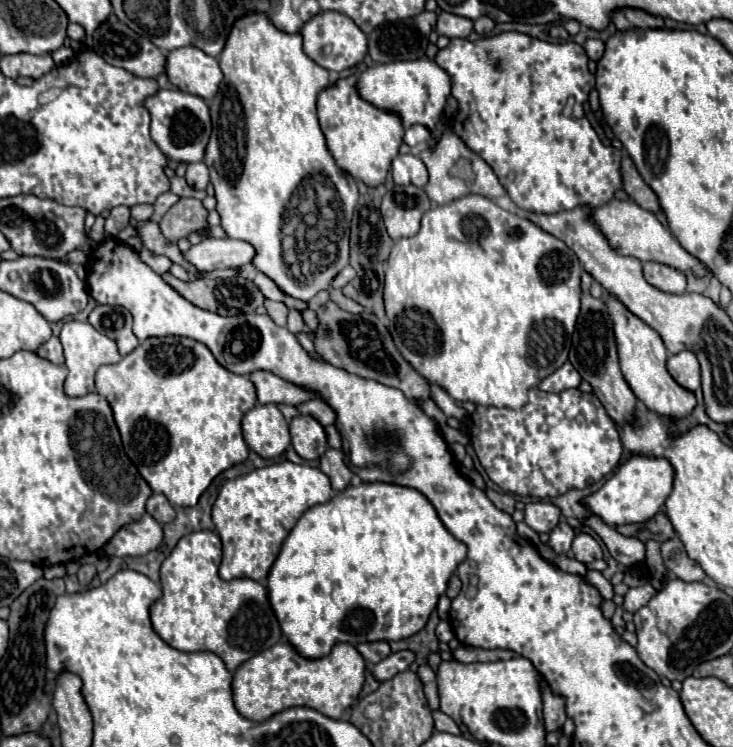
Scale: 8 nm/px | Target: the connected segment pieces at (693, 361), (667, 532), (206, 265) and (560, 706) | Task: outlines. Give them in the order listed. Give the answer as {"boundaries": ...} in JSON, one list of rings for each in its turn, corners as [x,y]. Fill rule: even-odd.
{"boundaries":[[[[680,351],[676,355],[670,355],[666,367],[674,381],[684,389],[696,391],[700,387],[700,365],[692,351]]],[[[660,511],[656,517],[648,519],[646,523],[636,523],[636,525],[624,525],[624,527],[618,527],[618,531],[622,535],[628,535],[628,537],[636,537],[640,541],[648,541],[648,539],[654,539],[654,541],[666,541],[666,539],[672,539],[676,535],[668,515],[664,515],[664,511]]],[[[206,237],[200,245],[192,245],[184,257],[198,269],[212,271],[224,267],[242,267],[252,263],[256,249],[250,243],[238,239],[212,239]]],[[[548,685],[544,687],[544,721],[546,721],[546,731],[556,731],[566,721],[564,699],[556,697]]]]}

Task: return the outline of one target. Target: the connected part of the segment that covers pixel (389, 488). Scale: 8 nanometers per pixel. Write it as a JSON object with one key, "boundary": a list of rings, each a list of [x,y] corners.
{"boundary":[[[394,483],[348,485],[328,503],[308,509],[294,525],[268,575],[268,599],[282,633],[294,649],[318,659],[336,643],[400,641],[424,629],[438,599],[446,593],[448,579],[464,561],[466,547],[440,523],[432,503],[416,489]]]}

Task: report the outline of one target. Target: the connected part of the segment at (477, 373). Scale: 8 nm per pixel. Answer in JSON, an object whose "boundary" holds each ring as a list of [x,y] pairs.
{"boundary":[[[466,195],[452,203],[428,209],[422,217],[422,227],[416,235],[404,237],[394,243],[390,257],[386,261],[386,283],[384,283],[384,303],[386,303],[386,317],[388,317],[388,331],[402,353],[402,357],[430,383],[440,385],[450,397],[456,401],[470,401],[476,405],[494,405],[494,407],[510,407],[520,409],[528,401],[528,389],[536,387],[540,379],[548,377],[552,371],[560,369],[568,361],[570,339],[572,331],[580,313],[580,275],[582,267],[576,253],[562,243],[560,239],[548,235],[544,229],[534,225],[526,217],[518,217],[488,197],[482,195]]]}

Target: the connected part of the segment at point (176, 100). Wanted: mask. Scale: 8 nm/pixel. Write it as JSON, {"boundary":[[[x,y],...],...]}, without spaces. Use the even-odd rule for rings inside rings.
{"boundary":[[[160,89],[154,97],[146,99],[146,107],[152,115],[150,135],[160,151],[174,161],[194,163],[204,159],[204,149],[210,137],[210,113],[202,97],[184,93],[180,89]]]}

